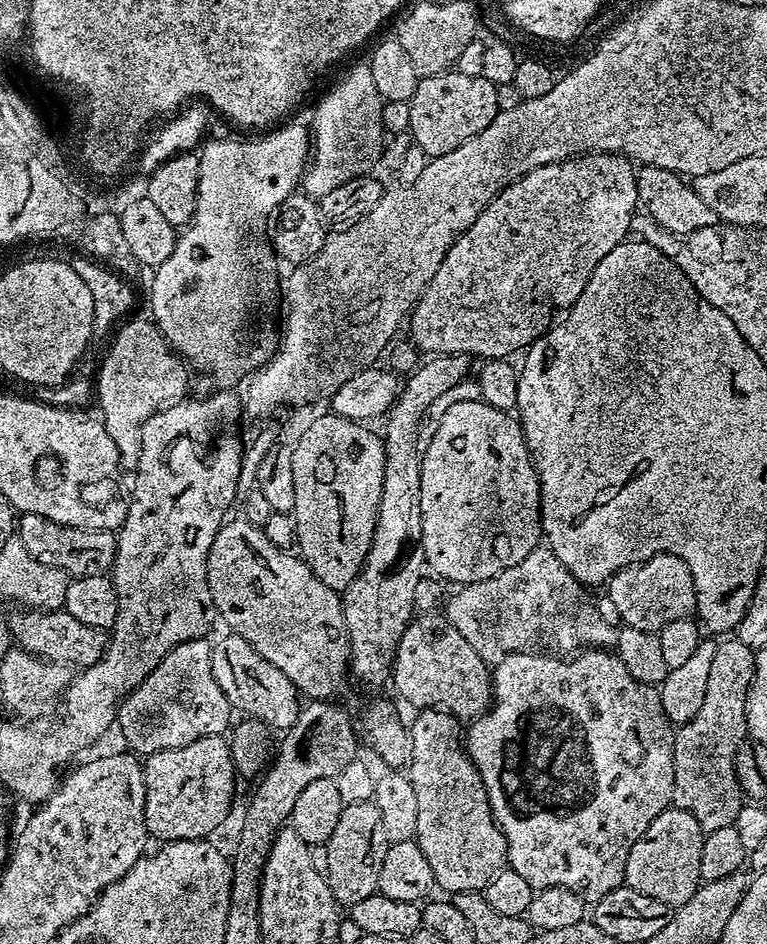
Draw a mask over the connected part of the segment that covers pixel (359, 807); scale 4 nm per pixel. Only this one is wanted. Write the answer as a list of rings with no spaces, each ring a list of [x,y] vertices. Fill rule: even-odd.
[[[375,803],[345,804],[342,818],[338,818],[338,826],[334,826],[334,834],[330,834],[322,848],[328,865],[327,882],[337,905],[351,906],[362,902],[362,898],[377,895],[378,873],[382,871],[382,858],[386,858],[388,845],[386,829],[382,827]]]

